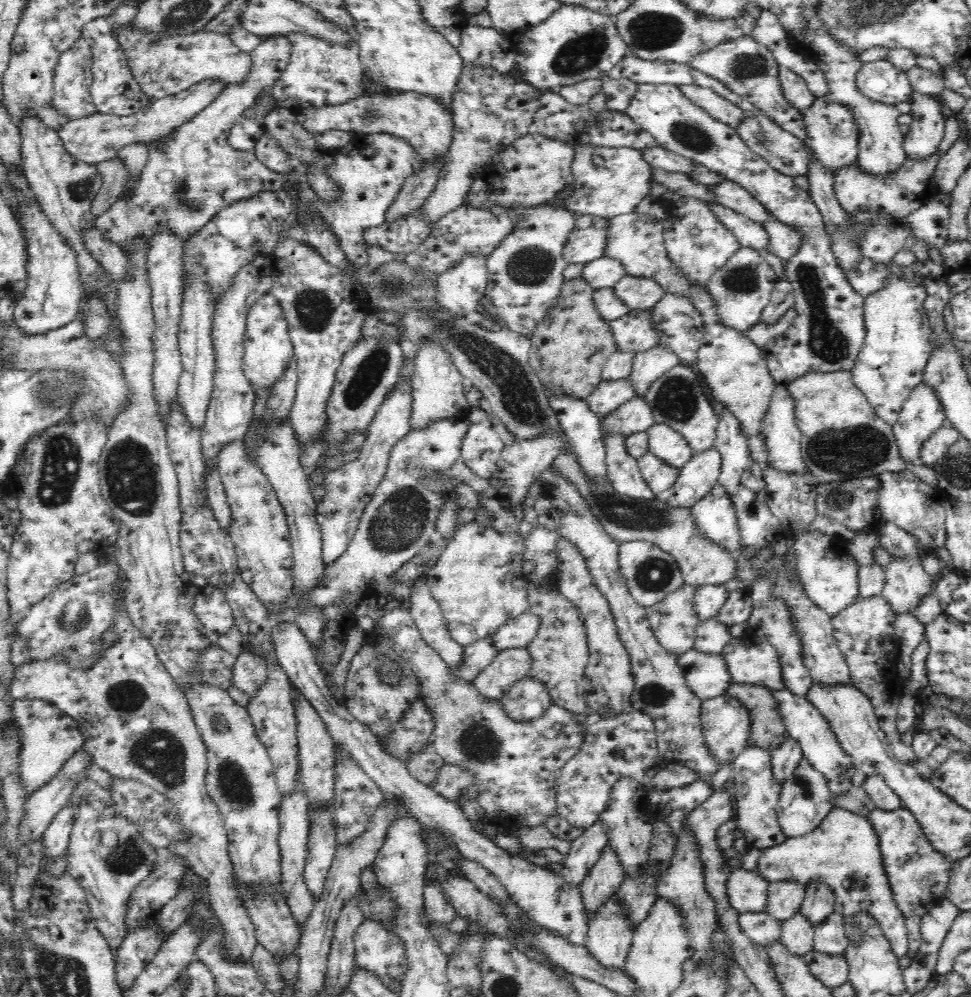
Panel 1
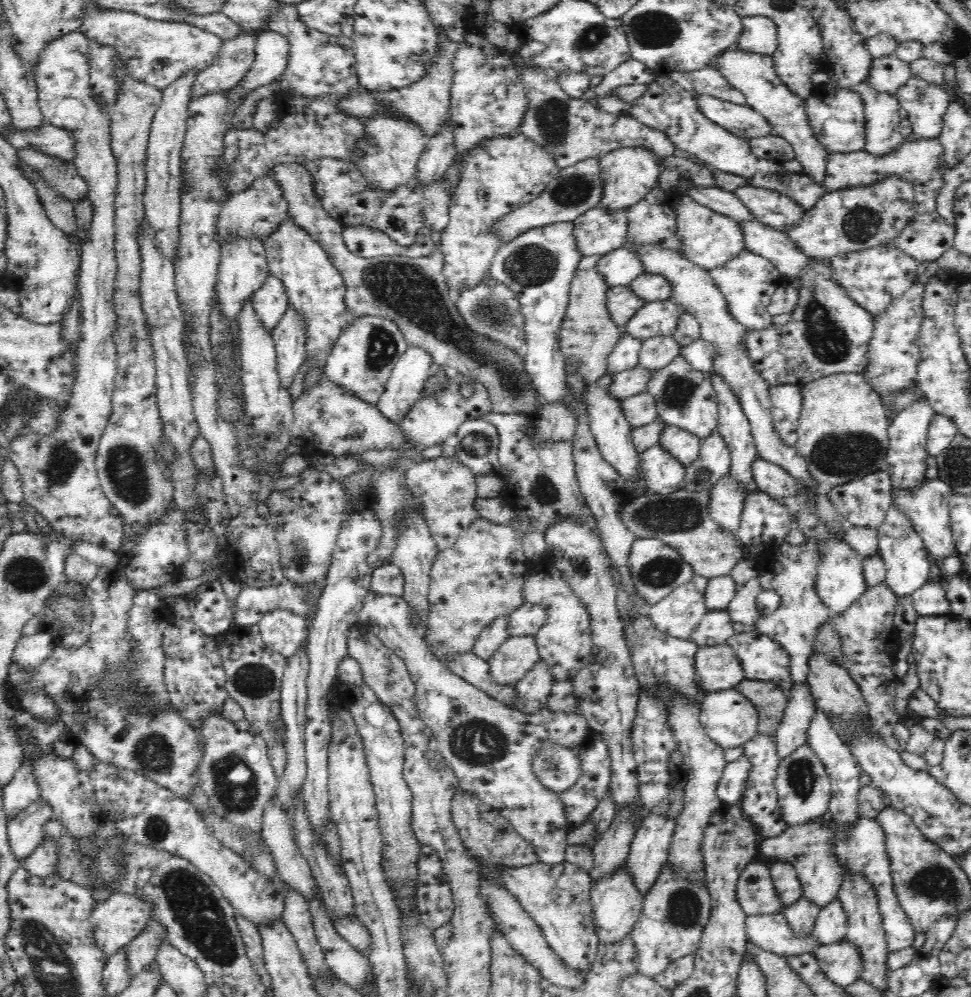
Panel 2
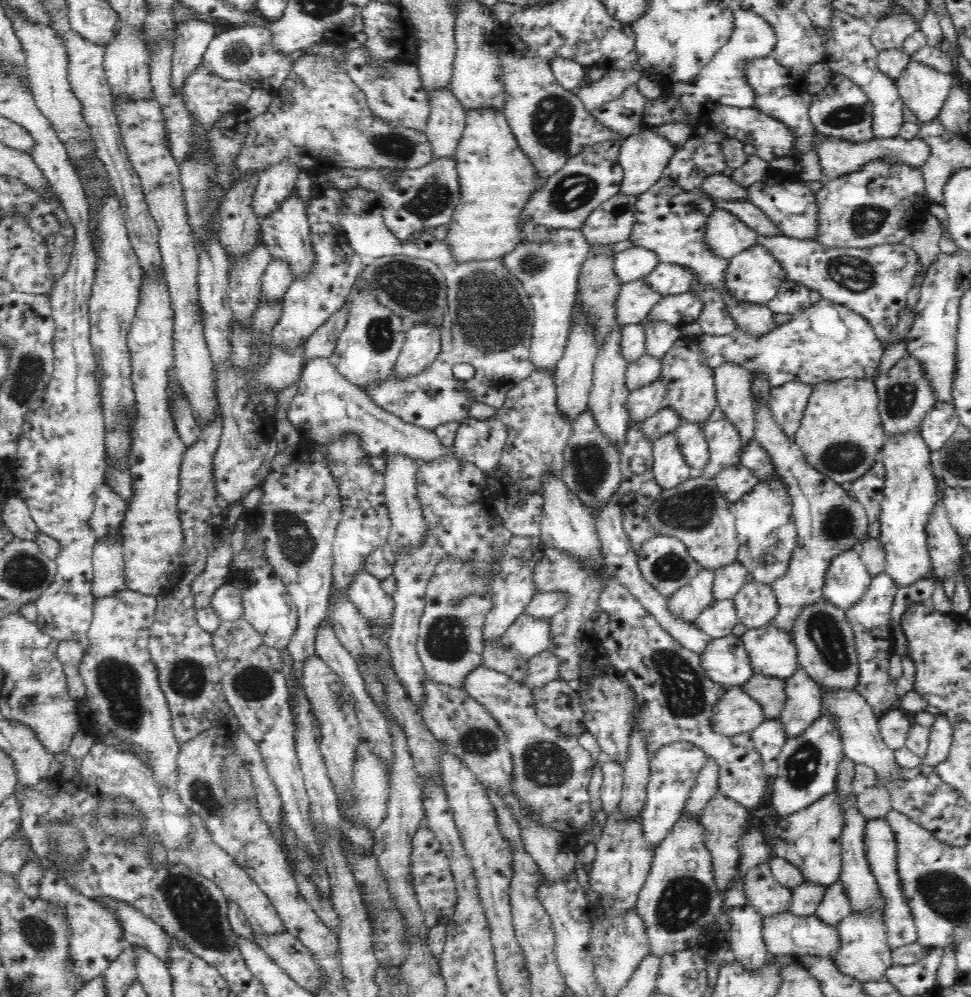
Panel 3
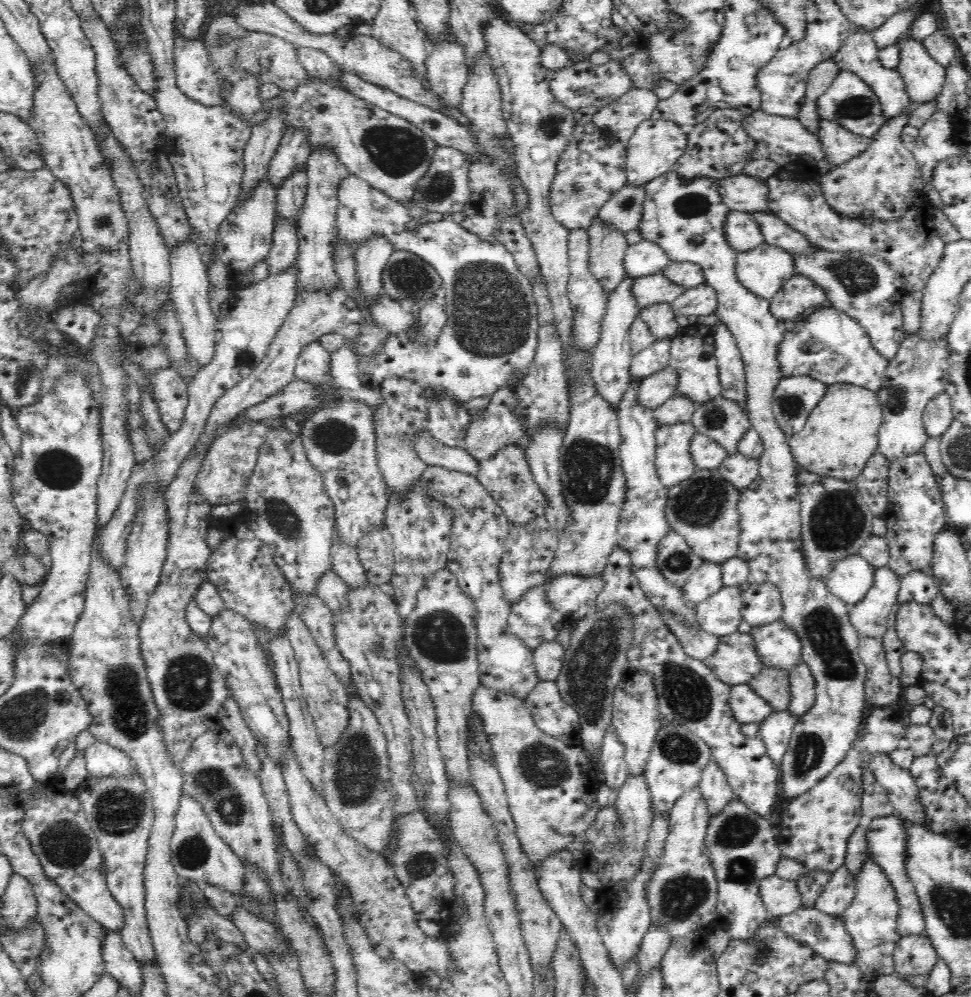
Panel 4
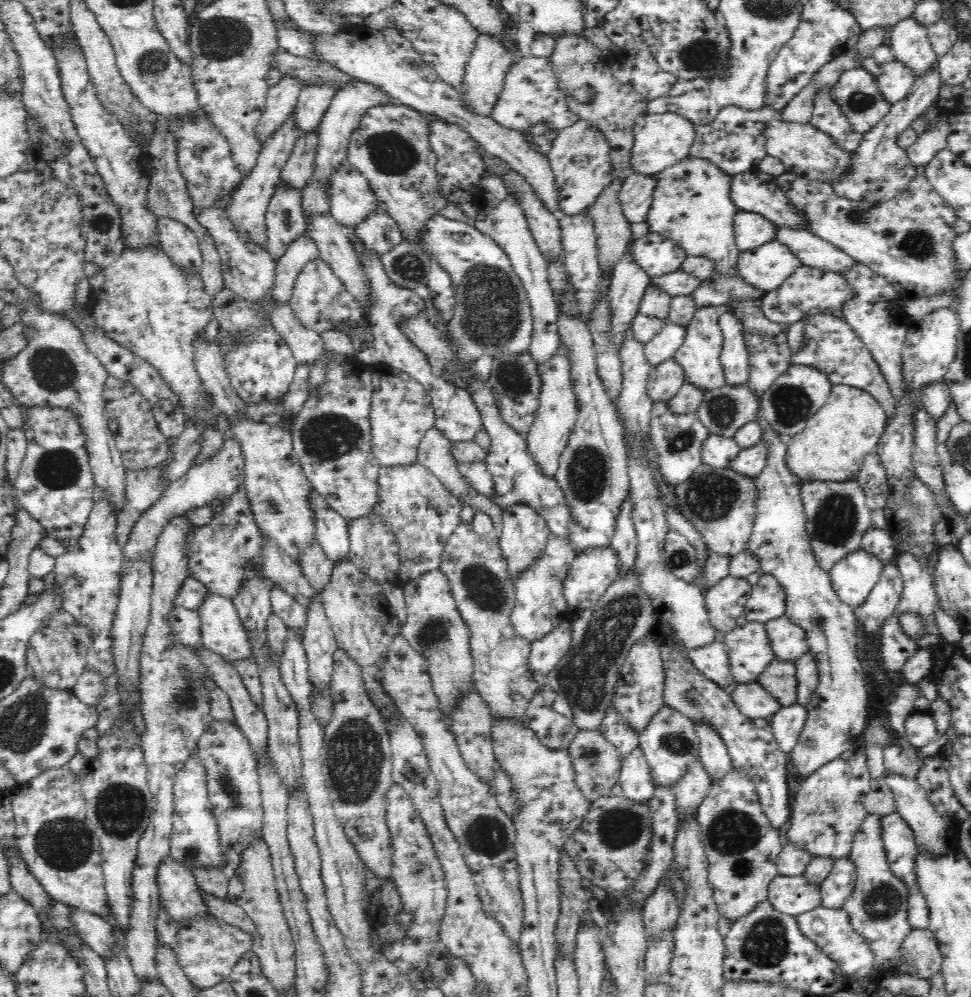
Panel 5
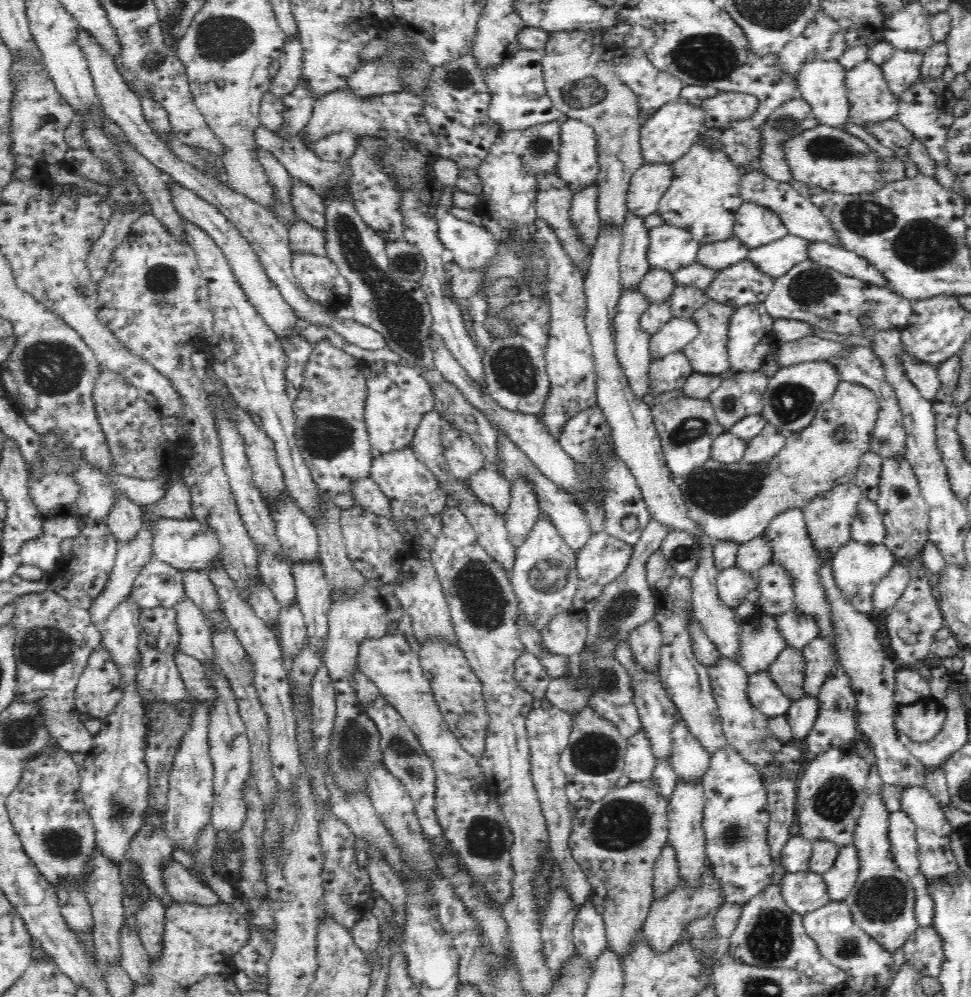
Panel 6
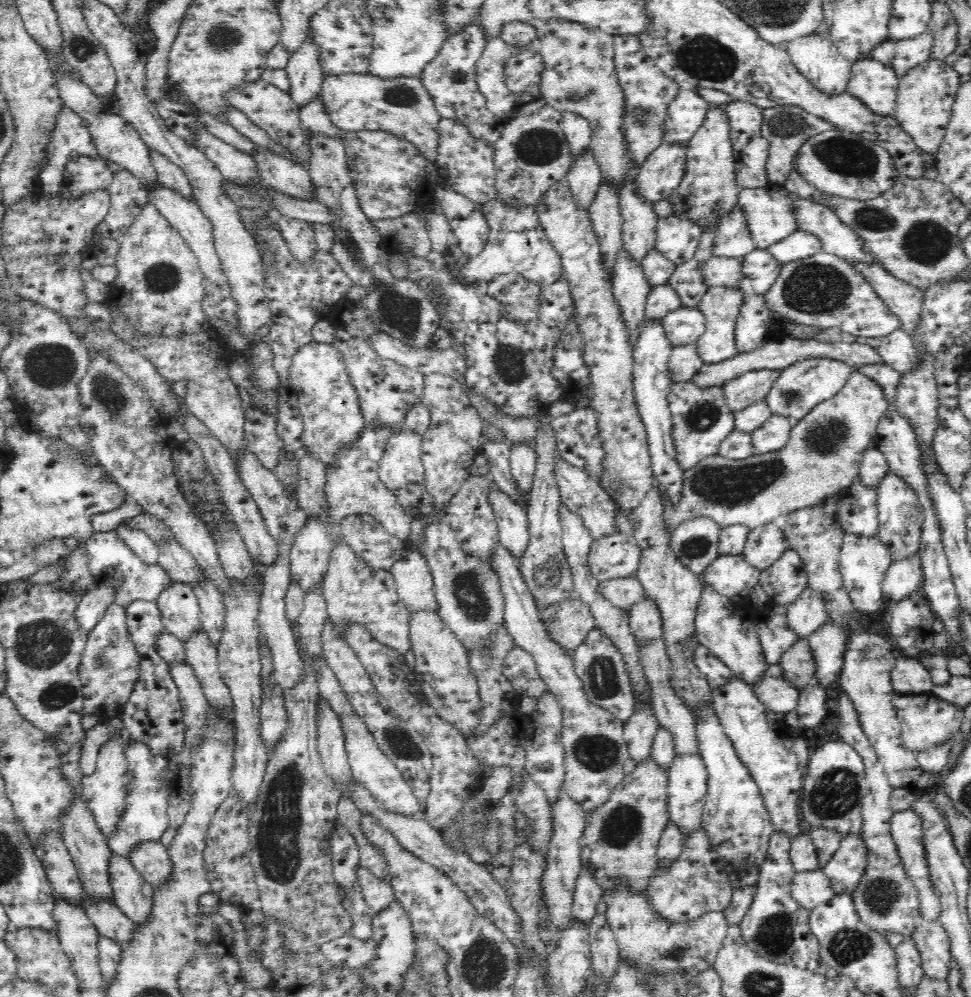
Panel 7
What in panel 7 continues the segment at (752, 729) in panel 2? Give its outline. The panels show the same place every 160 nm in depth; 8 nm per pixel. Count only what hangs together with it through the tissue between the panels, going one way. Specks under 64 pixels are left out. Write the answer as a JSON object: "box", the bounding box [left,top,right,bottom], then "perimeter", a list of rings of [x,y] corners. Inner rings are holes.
{"box":[755,664,799,714],"perimeter":[[[771,664],[764,680],[755,686],[756,696],[772,711],[783,714],[797,710],[799,689],[784,676],[784,668]]]}

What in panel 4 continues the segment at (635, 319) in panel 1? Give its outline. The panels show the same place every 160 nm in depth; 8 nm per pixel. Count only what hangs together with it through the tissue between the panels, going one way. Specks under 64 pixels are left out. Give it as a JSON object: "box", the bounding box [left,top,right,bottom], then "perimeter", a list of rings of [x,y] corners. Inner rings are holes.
{"box":[672,282,717,316],"perimeter":[[[704,282],[700,286],[686,289],[672,304],[674,314],[684,316],[714,315],[717,310],[717,292]]]}

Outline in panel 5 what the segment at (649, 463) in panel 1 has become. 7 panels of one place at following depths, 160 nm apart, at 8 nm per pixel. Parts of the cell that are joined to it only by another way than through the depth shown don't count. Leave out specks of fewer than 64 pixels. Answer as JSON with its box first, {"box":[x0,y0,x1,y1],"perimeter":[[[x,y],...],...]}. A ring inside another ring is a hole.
{"box":[649,402,712,487],"perimeter":[[[656,402],[651,414],[651,430],[649,432],[658,452],[660,471],[662,471],[666,482],[677,487],[680,483],[688,481],[690,476],[703,464],[702,447],[712,433],[700,421],[698,411],[678,415],[670,409],[670,402]]]}

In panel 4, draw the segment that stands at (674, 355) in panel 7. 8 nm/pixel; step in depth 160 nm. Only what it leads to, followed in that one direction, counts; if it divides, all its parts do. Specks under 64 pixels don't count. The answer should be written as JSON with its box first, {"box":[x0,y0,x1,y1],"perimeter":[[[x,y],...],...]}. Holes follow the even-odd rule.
{"box":[638,366,678,410],"perimeter":[[[665,366],[662,370],[643,378],[638,389],[640,405],[652,410],[659,408],[670,400],[670,397],[675,396],[678,383],[677,370],[671,366]]]}

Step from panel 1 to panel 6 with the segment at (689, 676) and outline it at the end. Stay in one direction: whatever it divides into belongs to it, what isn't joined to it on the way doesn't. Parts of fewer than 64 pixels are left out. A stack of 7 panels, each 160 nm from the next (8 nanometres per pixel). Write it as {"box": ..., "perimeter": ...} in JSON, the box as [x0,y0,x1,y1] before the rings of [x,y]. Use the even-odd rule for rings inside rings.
{"box":[739,611,788,676],"perimeter":[[[762,611],[759,617],[758,626],[755,621],[742,624],[739,664],[749,676],[769,671],[770,665],[788,647],[779,631],[778,615]]]}

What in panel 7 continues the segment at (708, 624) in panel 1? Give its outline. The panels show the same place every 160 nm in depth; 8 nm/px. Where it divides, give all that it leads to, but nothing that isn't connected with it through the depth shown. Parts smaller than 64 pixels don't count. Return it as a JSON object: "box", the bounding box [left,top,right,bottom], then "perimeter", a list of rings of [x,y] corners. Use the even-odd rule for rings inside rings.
{"box":[701,554,761,596],"perimeter":[[[720,554],[701,573],[703,586],[710,586],[718,594],[750,596],[752,588],[759,584],[761,571],[744,560],[743,554]]]}

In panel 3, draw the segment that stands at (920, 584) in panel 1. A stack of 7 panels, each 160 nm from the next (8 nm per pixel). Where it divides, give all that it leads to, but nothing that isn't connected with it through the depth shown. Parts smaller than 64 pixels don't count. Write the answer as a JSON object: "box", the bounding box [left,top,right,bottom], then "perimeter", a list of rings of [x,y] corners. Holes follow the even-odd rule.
{"box":[879,432,939,587],"perimeter":[[[921,432],[896,436],[886,441],[882,449],[886,478],[879,516],[882,530],[879,540],[885,550],[885,571],[899,587],[910,586],[916,580],[927,578],[932,573],[926,526],[937,503],[939,482],[931,464],[932,451],[923,440]]]}

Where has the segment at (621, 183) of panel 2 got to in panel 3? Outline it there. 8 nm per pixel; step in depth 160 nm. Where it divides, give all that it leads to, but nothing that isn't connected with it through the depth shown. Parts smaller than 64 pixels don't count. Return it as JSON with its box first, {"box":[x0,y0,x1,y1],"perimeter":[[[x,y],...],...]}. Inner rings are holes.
{"box":[619,127,679,195],"perimeter":[[[642,127],[624,138],[619,154],[619,161],[624,171],[620,193],[639,195],[649,190],[657,180],[662,178],[664,168],[669,166],[671,156],[679,148],[677,144],[672,144],[667,138],[660,136],[655,131],[655,127]]]}

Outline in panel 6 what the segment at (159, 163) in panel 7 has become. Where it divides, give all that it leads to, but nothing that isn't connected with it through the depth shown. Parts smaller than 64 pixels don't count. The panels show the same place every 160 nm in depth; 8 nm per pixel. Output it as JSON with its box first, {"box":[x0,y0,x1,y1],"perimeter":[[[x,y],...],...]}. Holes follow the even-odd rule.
{"box":[165,176,301,336],"perimeter":[[[165,176],[165,178],[176,210],[183,218],[205,230],[207,235],[214,239],[214,242],[221,248],[224,256],[228,259],[234,276],[244,289],[247,299],[257,308],[259,315],[266,321],[268,328],[272,329],[278,335],[297,336],[298,332],[292,332],[292,328],[297,324],[301,325],[301,323],[296,319],[293,308],[283,299],[279,288],[266,275],[264,267],[260,266],[260,259],[254,253],[254,249],[248,243],[248,239],[242,236],[242,233],[240,233],[236,226],[224,214],[214,205],[209,204],[202,197],[198,196],[198,194],[194,193],[194,190],[184,188],[184,186],[171,177]]]}

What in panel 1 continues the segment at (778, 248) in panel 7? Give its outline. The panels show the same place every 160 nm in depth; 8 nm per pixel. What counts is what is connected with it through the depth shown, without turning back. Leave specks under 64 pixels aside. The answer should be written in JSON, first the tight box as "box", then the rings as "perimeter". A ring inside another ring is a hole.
{"box":[705,246,780,332],"perimeter":[[[741,246],[722,268],[712,273],[705,288],[717,302],[720,322],[730,328],[746,332],[760,323],[764,307],[770,302],[778,280],[780,278],[772,266],[757,250]]]}

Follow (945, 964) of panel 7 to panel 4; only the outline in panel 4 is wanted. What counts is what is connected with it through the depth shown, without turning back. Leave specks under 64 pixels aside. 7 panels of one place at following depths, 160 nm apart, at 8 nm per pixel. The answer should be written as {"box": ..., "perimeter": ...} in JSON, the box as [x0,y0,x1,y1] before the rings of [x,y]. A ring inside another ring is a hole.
{"box":[893,932,939,978],"perimeter":[[[926,932],[902,937],[893,958],[895,972],[902,978],[928,974],[939,959]]]}

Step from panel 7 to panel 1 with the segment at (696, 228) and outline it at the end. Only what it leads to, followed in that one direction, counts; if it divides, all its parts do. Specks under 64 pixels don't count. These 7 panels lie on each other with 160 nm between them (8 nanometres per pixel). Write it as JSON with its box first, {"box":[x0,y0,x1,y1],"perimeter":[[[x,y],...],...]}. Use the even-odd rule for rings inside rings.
{"box":[582,255,627,289],"perimeter":[[[604,255],[598,260],[587,262],[582,275],[583,279],[590,283],[590,286],[601,289],[613,287],[627,275],[627,272],[621,260]]]}

